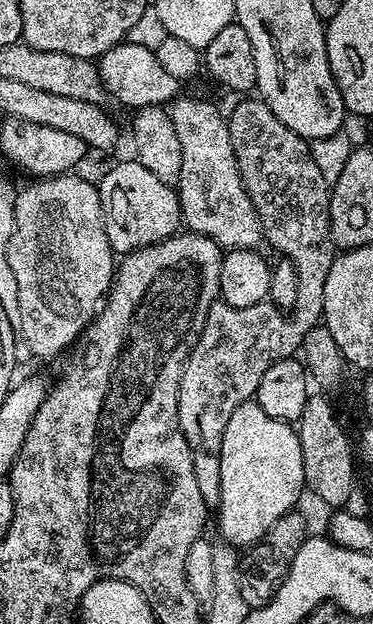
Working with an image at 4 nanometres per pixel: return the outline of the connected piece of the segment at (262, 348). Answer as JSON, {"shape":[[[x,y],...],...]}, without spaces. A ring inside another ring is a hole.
{"shape":[[[251,99],[240,100],[243,102],[232,113],[229,113],[227,123],[229,135],[233,139],[233,151],[237,155],[237,167],[241,171],[243,189],[249,195],[249,199],[259,216],[259,222],[263,228],[263,241],[266,244],[271,244],[279,252],[277,254],[289,255],[293,267],[296,268],[299,280],[296,305],[289,311],[289,315],[272,303],[254,305],[253,307],[229,307],[222,299],[215,301],[213,307],[209,307],[209,315],[205,319],[205,327],[199,336],[199,343],[191,348],[191,353],[187,357],[185,364],[183,364],[181,387],[179,388],[179,426],[191,448],[191,454],[193,455],[193,476],[197,478],[197,487],[201,491],[201,499],[205,499],[205,503],[209,507],[218,506],[219,500],[221,499],[221,439],[225,435],[225,423],[229,423],[229,418],[233,415],[233,411],[237,411],[237,407],[241,407],[241,403],[245,403],[254,398],[257,387],[261,383],[261,375],[265,375],[265,371],[269,371],[269,367],[273,367],[275,361],[280,361],[286,357],[298,354],[303,344],[303,336],[312,327],[322,322],[323,308],[325,307],[325,279],[329,275],[329,267],[333,267],[333,259],[337,255],[335,243],[331,240],[331,224],[329,223],[331,185],[329,184],[329,177],[323,174],[322,167],[315,162],[315,157],[311,154],[312,146],[301,135],[297,135],[297,131],[289,131],[289,127],[285,127],[285,123],[281,123],[281,119],[277,119],[277,115],[273,115],[273,111],[269,111],[269,107],[263,100],[247,100]]]}

